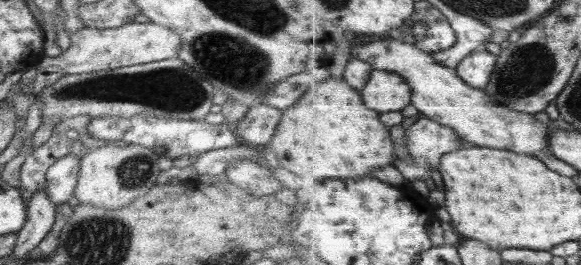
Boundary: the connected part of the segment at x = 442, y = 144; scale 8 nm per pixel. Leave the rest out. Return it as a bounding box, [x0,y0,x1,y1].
[396,117,463,182]

